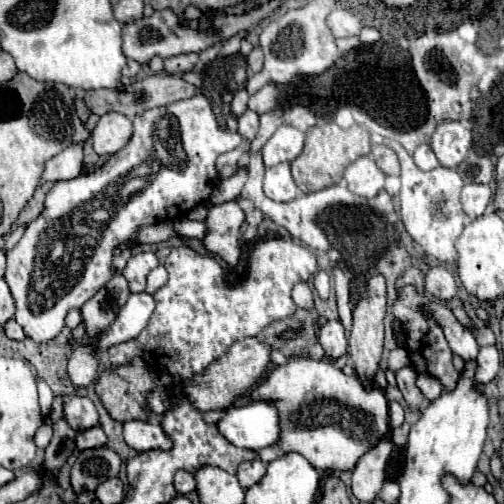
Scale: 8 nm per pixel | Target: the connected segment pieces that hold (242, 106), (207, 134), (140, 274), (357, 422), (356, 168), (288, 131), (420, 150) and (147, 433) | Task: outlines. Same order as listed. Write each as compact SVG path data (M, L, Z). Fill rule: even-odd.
M242 88L242 90L238 90L236 94L234 94L234 100L232 100L232 112L234 114L238 114L238 116L242 116L244 112L246 112L246 106L248 104L248 92Z
M202 94L188 100L178 100L170 106L152 108L134 118L132 140L110 160L92 174L82 174L72 180L54 182L44 200L42 214L26 226L20 242L6 252L8 268L4 280L8 282L16 300L16 322L24 328L26 336L36 342L48 342L64 328L64 318L70 308L80 308L96 294L112 276L114 248L126 244L144 226L184 218L196 204L210 198L216 182L216 158L240 146L244 138L220 128L212 106Z
M136 252L130 256L126 268L124 268L124 278L128 280L128 286L132 292L144 292L146 290L146 276L150 270L158 266L158 258L154 252Z
M290 358L286 366L278 366L252 392L252 400L270 400L280 412L280 446L284 452L302 454L316 470L336 472L352 470L362 454L372 450L382 438L390 434L388 400L380 388L366 388L356 376L346 376L330 362L314 358Z
M372 156L358 158L344 172L348 190L364 198L374 198L384 188L384 178L386 174L376 166Z
M280 126L274 136L264 144L262 156L266 166L276 166L280 162L292 162L304 146L304 132L292 126Z
M422 144L422 146L416 148L416 152L414 152L414 162L416 162L416 166L418 166L420 170L432 170L432 168L436 168L436 166L440 164L438 158L436 158L436 154L430 150L428 144Z
M130 420L124 424L124 440L130 448L138 452L146 452L154 448L160 450L172 448L172 440L164 434L160 424L150 424L142 420Z

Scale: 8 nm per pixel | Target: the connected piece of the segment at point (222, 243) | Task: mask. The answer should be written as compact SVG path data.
M238 198L212 206L206 218L208 234L204 238L206 250L222 256L230 266L238 266L242 258L242 248L238 246L240 226L244 222L244 210L240 208Z

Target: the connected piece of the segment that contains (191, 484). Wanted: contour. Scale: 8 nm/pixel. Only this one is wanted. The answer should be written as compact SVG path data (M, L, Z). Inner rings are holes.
M178 470L176 472L176 478L174 478L174 486L180 494L188 494L188 492L194 492L196 490L196 482L194 482L194 476L186 470Z

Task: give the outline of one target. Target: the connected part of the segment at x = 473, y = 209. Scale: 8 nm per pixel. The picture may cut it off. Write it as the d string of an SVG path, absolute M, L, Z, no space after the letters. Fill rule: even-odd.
M466 184L462 190L462 206L470 218L482 216L490 200L492 200L492 190L488 184Z

